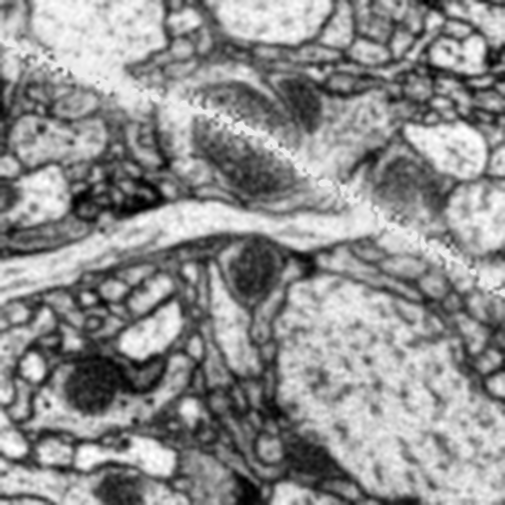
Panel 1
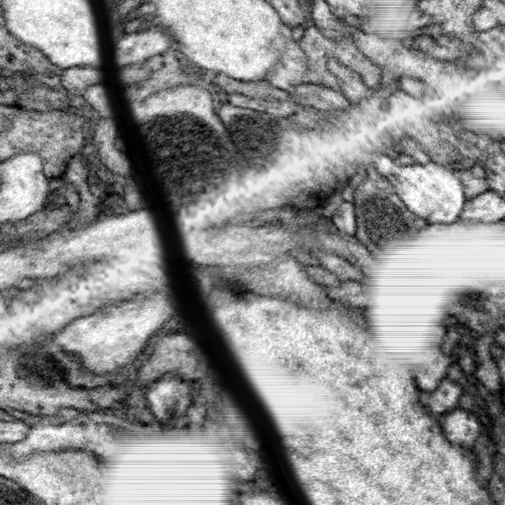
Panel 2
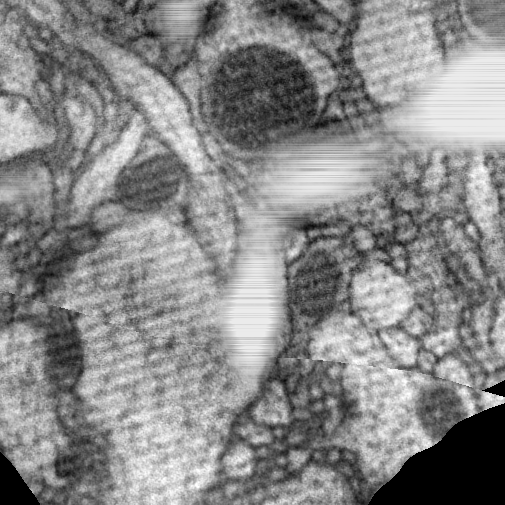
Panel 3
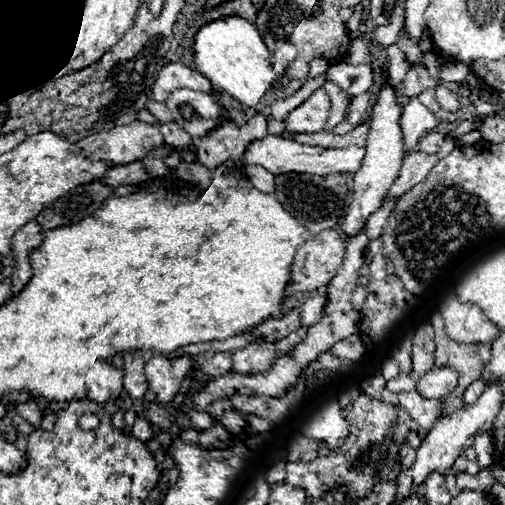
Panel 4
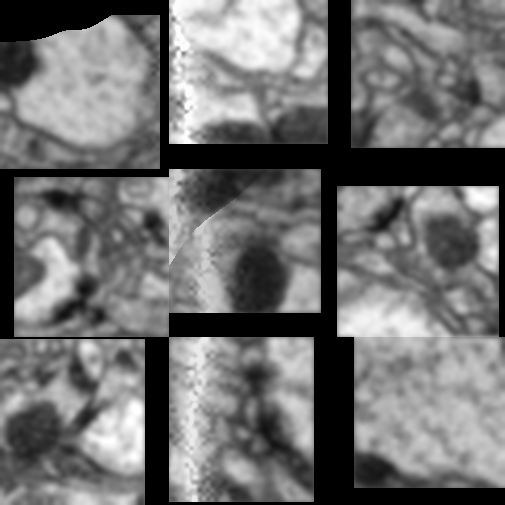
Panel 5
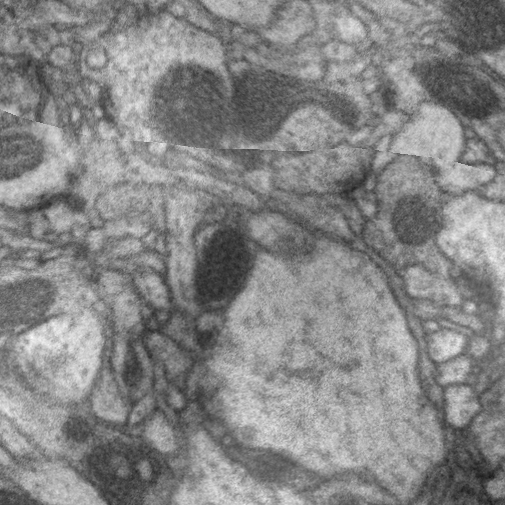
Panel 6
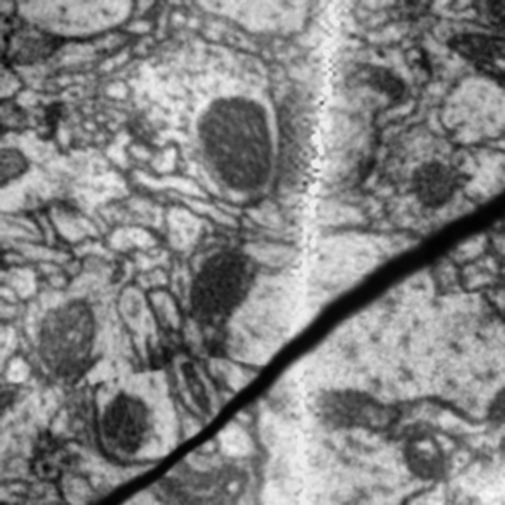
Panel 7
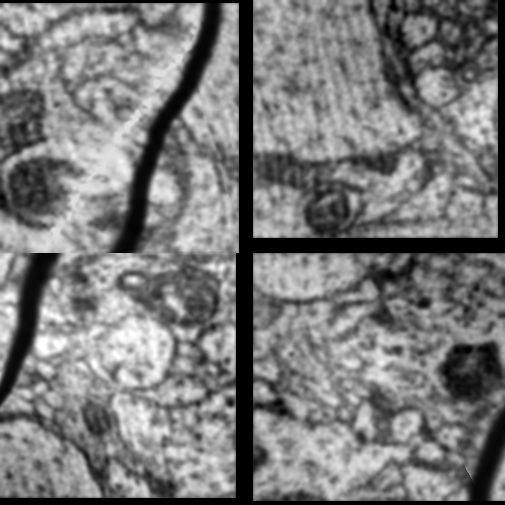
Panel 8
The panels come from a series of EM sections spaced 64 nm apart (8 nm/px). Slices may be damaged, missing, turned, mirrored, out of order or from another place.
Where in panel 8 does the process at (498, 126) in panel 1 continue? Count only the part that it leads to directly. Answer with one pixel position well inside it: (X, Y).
(181, 366)

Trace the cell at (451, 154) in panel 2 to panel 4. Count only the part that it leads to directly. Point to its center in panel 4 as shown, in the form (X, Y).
(353, 471)

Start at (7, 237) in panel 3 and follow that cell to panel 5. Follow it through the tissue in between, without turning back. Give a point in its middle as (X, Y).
(224, 432)

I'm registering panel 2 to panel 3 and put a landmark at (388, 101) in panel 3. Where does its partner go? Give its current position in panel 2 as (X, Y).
(260, 67)

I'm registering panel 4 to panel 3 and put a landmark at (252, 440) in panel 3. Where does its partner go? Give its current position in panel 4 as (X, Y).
(126, 377)

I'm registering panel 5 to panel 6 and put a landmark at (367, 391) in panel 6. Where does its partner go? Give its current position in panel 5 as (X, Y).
(451, 385)

